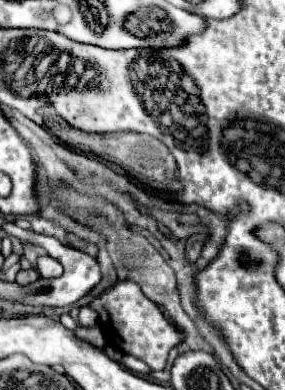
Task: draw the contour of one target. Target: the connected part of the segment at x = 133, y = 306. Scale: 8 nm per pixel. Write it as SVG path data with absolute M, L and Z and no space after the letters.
M118 281L114 287L106 289L90 305L96 305L96 311L100 317L100 327L102 327L104 337L108 339L108 343L112 347L120 349L122 353L142 359L154 371L164 369L170 349L178 347L186 339L184 331L178 329L174 323L170 323L164 317L162 309L154 301L150 301L142 293L142 289L132 281Z

